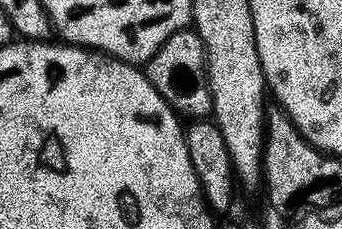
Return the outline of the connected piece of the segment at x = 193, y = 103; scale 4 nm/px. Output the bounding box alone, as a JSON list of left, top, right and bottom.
[144,27,213,118]

